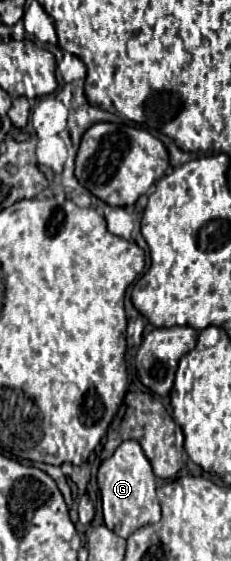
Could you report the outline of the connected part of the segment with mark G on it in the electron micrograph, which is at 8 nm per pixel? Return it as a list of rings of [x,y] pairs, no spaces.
[[[136,440],[122,442],[116,452],[100,464],[98,486],[102,494],[104,522],[118,536],[128,538],[138,528],[160,520],[160,504],[156,500],[156,476]]]

